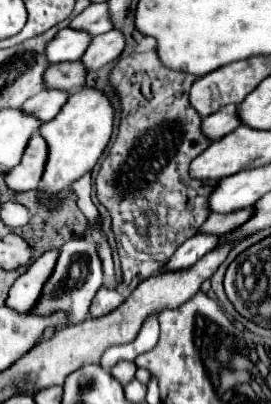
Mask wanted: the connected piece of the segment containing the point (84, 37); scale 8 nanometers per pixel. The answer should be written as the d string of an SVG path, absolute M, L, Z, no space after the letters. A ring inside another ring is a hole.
M66 27L54 37L54 41L48 43L48 61L50 63L78 61L88 49L90 41L92 41L92 35L88 31Z

